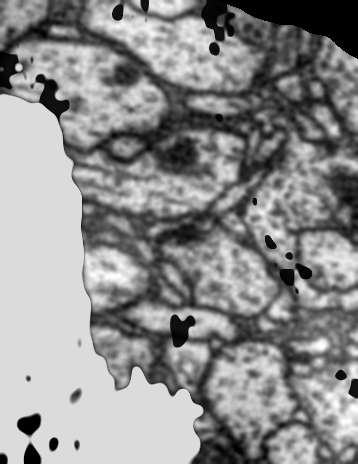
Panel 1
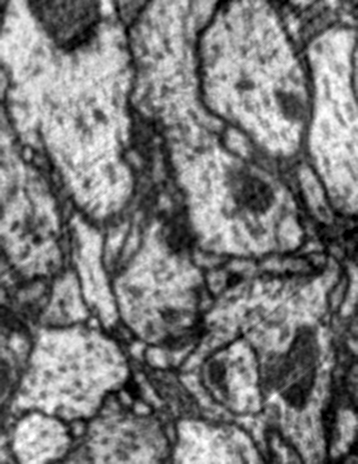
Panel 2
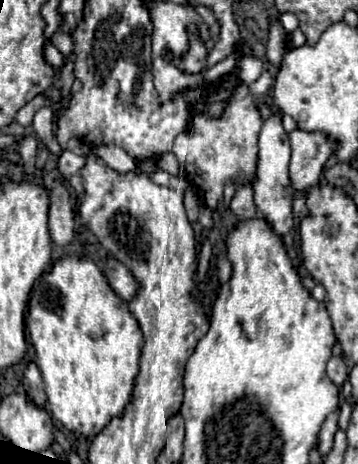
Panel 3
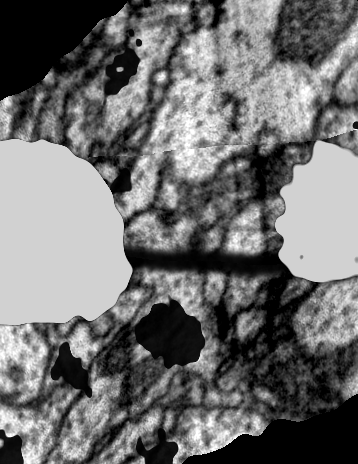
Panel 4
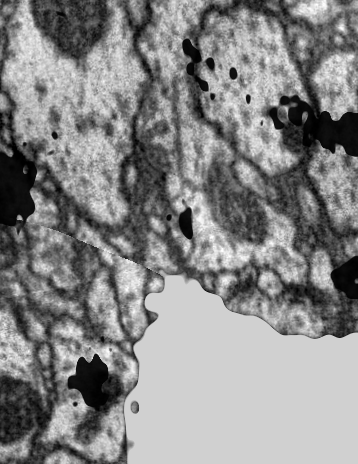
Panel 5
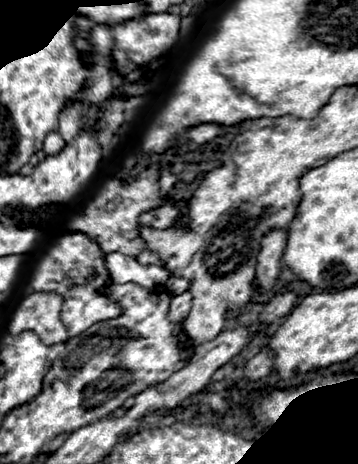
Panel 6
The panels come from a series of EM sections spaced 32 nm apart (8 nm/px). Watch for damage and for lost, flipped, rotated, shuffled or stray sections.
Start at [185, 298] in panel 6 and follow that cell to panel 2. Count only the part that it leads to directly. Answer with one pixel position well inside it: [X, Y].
[279, 263]

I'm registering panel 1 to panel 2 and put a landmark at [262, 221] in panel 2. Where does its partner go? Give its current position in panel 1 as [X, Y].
[206, 161]

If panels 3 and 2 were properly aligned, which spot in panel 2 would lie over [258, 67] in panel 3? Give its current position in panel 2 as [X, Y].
[148, 359]

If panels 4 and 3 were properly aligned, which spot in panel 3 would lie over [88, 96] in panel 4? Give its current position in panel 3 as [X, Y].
[348, 236]

